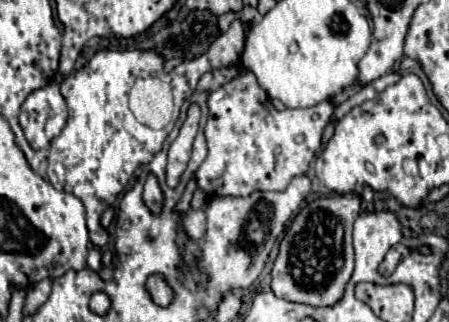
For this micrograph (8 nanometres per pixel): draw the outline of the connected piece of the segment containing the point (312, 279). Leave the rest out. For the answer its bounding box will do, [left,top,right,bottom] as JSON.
[272,194,360,306]

